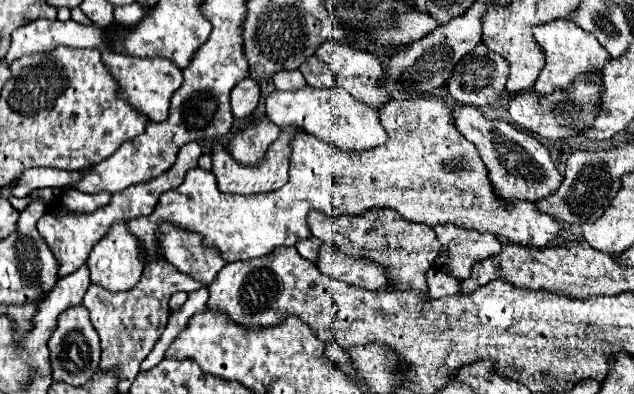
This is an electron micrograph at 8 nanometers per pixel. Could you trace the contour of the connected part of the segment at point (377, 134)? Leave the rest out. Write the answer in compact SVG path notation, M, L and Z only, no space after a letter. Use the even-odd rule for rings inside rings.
M333 86L333 88L301 88L293 92L271 92L265 100L265 110L271 122L279 128L289 124L299 124L305 132L317 136L319 140L327 142L329 146L341 150L369 150L387 142L387 132L379 120L377 108L369 108L361 104L361 100L349 96L349 92Z

